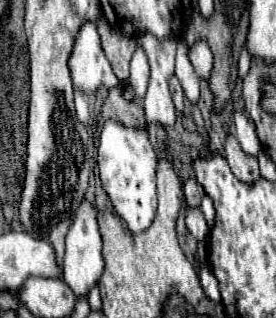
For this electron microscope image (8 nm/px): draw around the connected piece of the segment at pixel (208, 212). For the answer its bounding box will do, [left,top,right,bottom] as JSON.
[201,196,215,230]

